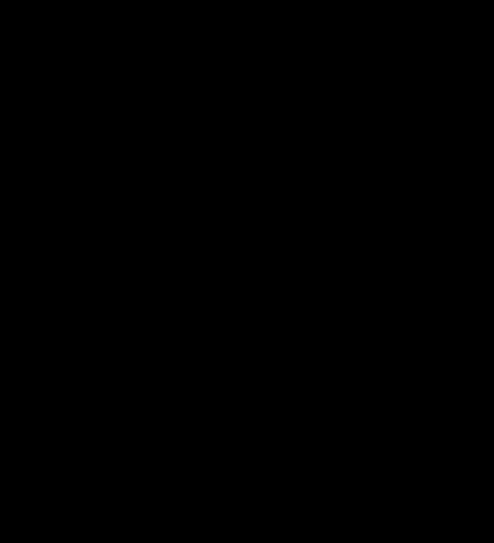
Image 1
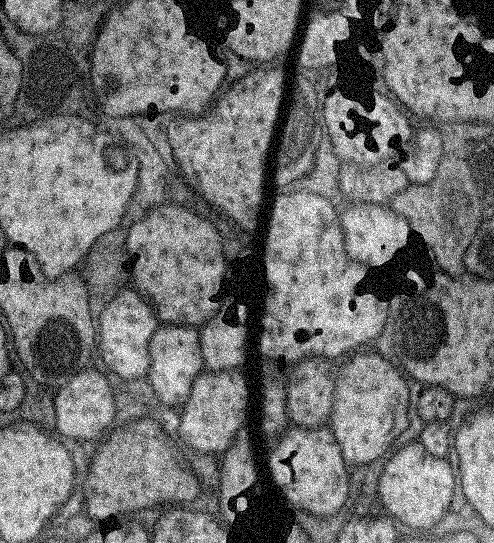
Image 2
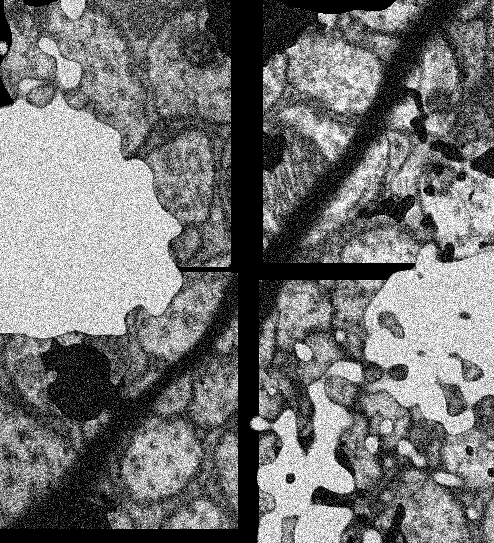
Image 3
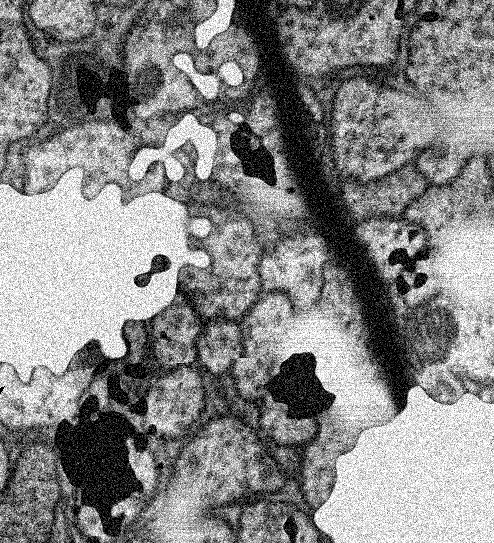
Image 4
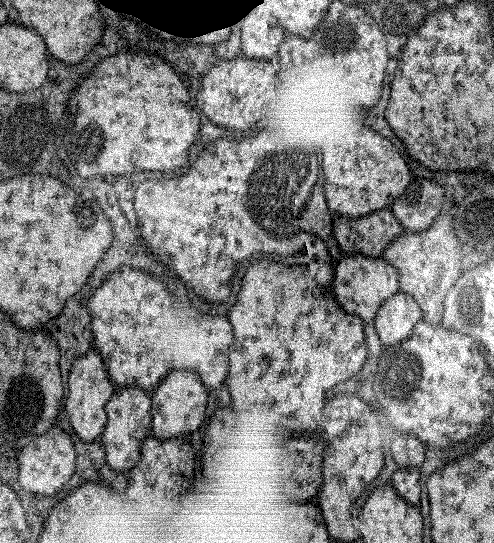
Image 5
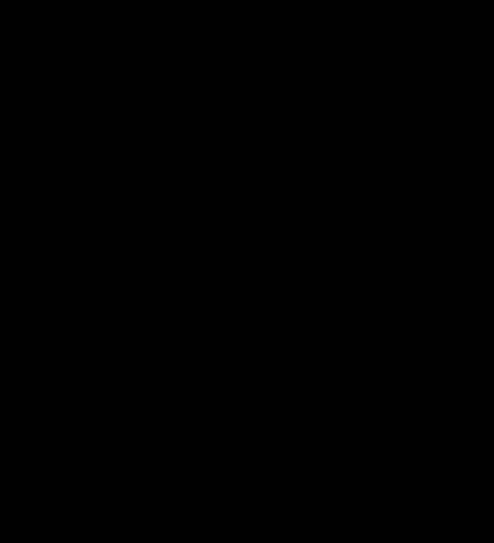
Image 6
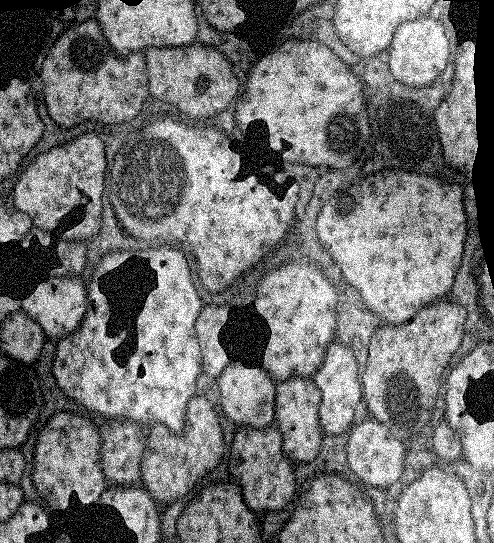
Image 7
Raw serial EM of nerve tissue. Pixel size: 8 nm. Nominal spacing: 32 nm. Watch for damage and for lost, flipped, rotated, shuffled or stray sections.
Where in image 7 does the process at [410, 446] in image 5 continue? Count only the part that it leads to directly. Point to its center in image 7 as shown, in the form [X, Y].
[7, 466]

